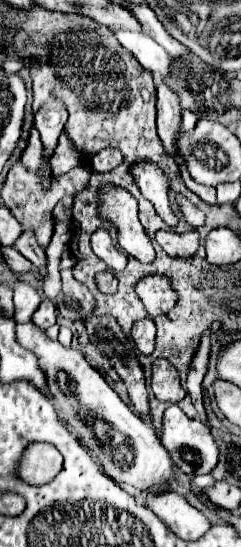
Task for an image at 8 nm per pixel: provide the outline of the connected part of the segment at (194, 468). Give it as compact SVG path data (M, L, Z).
M169 406L163 414L163 424L161 424L161 444L165 450L171 454L173 462L177 468L181 468L185 474L207 474L215 468L219 450L215 446L215 440L209 432L209 428L197 420L197 418L187 418L185 412L179 406Z

